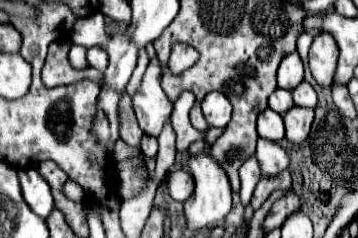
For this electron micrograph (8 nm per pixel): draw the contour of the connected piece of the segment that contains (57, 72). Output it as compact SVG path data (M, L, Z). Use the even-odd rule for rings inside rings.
M53 41L49 45L49 53L43 65L43 83L47 87L69 85L81 79L93 79L101 83L101 73L97 69L83 69L83 71L73 69L67 61L67 49L69 49L69 43L61 43L61 41Z

